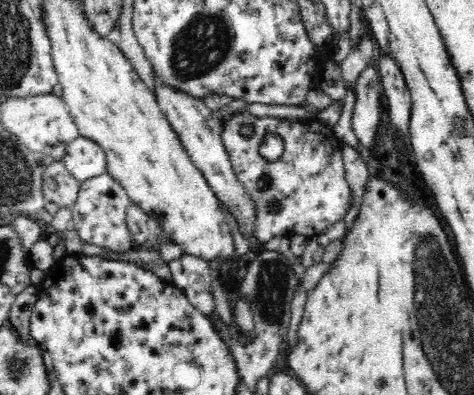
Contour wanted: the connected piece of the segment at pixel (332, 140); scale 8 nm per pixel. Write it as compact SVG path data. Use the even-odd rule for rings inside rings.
M235 113L224 119L222 141L237 181L251 197L255 207L252 241L265 246L276 236L288 237L290 234L301 234L308 238L323 234L332 224L343 219L351 204L351 190L346 180L345 163L341 152L341 140L335 136L333 128L315 118L306 121L290 121L273 117L257 118L248 113ZM249 126L253 134L241 134L241 128ZM265 132L279 133L285 139L285 152L277 162L267 162L258 153L258 146Z

